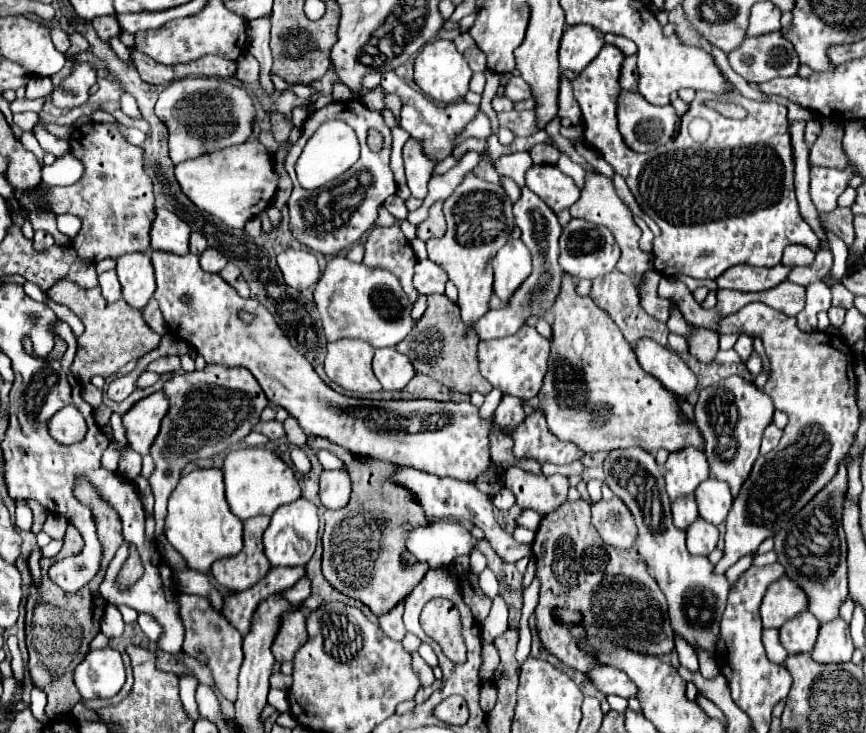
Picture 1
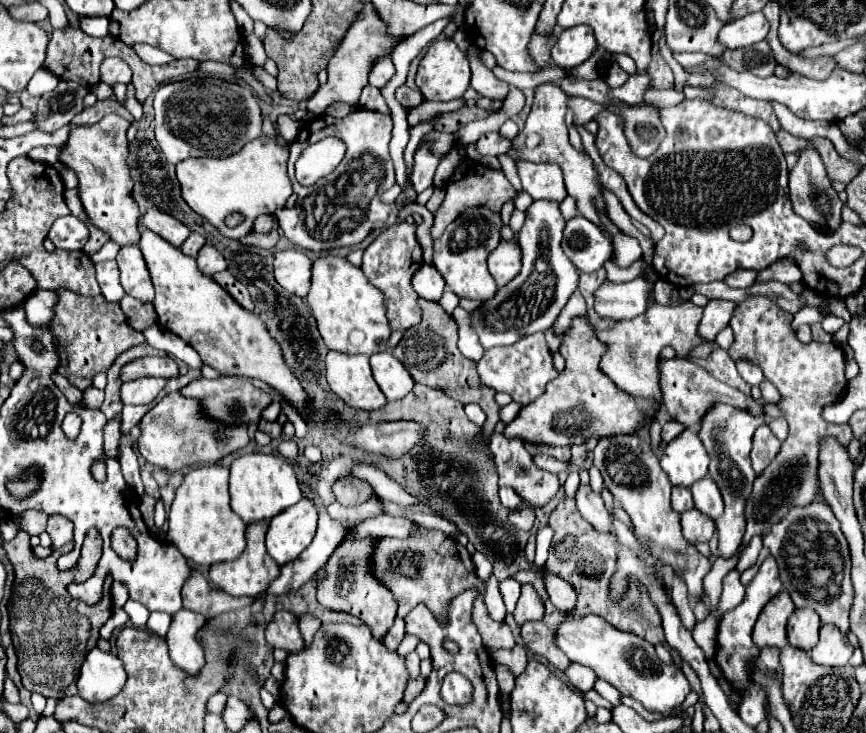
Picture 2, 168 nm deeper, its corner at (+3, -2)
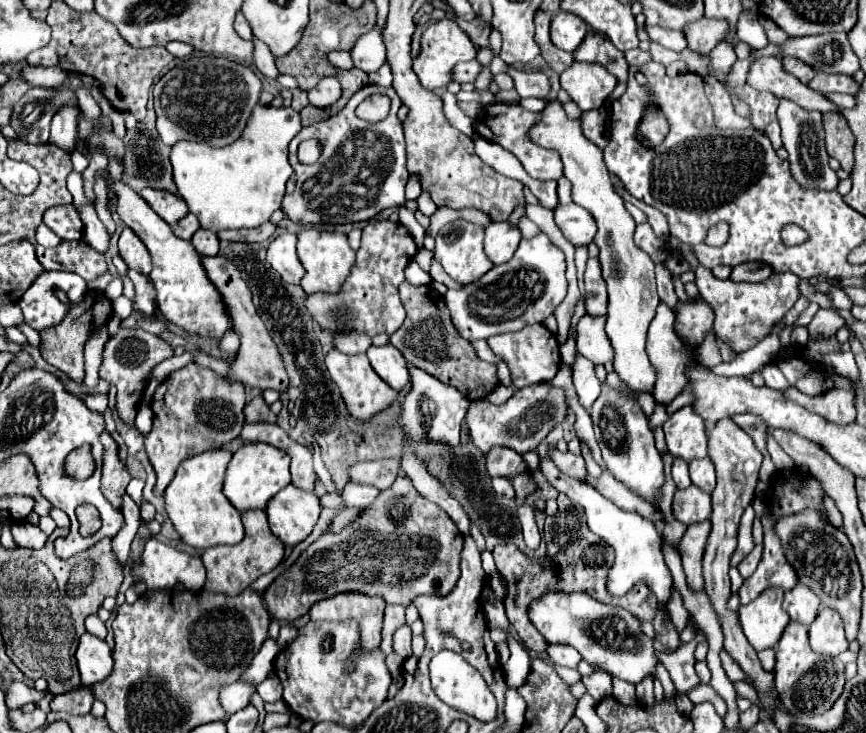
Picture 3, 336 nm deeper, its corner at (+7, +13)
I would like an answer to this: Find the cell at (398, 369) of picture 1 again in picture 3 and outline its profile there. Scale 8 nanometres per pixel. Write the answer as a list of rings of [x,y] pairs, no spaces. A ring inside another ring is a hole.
[[[391,343],[375,347],[371,345],[367,351],[367,357],[371,361],[371,367],[375,373],[389,383],[393,389],[401,391],[409,383],[409,371],[407,371],[407,361],[401,355],[399,349],[395,349]]]

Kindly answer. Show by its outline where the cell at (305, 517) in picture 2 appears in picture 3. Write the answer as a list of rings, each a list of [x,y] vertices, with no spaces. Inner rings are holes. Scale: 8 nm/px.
[[[293,485],[283,489],[283,493],[277,493],[267,505],[271,533],[285,547],[295,547],[305,541],[311,535],[319,513],[319,497]]]

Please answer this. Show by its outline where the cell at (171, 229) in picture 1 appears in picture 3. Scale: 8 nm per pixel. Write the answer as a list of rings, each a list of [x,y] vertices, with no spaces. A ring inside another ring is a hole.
[[[143,189],[141,191],[141,197],[151,205],[151,209],[161,217],[165,219],[169,225],[175,225],[179,223],[187,213],[187,203],[177,197],[177,195],[171,195],[171,193],[163,193],[159,189]]]

